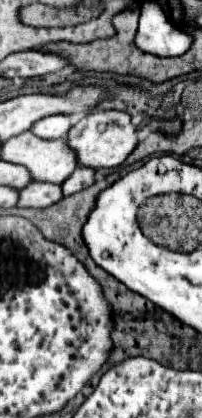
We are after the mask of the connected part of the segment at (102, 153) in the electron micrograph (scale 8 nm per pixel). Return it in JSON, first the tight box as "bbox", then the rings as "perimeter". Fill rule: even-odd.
{"bbox":[68,110,138,168],"perimeter":[[[98,110],[86,114],[78,124],[68,132],[68,146],[76,152],[78,162],[90,168],[114,168],[120,166],[132,150],[138,146],[138,126],[132,124],[128,112],[118,110]]]}

